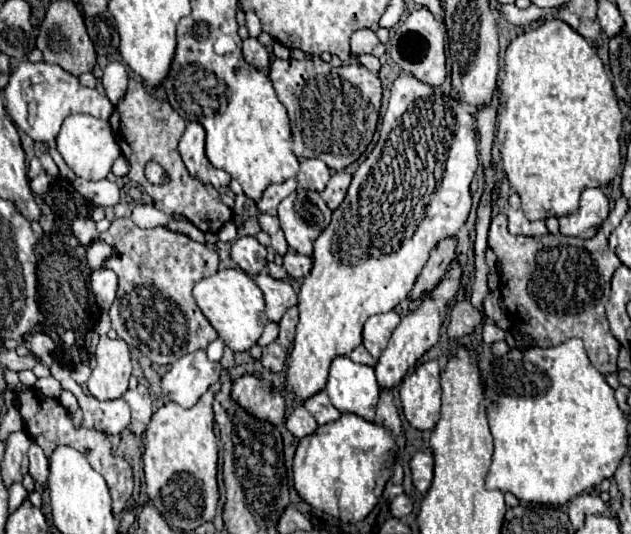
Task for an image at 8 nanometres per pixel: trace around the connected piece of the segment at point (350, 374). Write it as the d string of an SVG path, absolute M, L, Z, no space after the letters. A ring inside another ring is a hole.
M349 356L331 362L327 394L339 412L351 412L365 420L373 420L379 400L379 384L371 366L357 364Z

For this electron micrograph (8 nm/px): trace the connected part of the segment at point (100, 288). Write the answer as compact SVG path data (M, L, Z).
M99 268L91 274L91 288L95 292L97 304L101 306L103 312L109 310L109 306L115 300L115 292L117 292L117 274L109 268Z

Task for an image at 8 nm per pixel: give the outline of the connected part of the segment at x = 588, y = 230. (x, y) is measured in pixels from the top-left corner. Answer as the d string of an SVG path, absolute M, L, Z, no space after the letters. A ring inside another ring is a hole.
M589 188L581 194L581 208L569 218L559 218L559 230L565 236L593 238L607 216L609 216L607 196L603 194L601 188Z

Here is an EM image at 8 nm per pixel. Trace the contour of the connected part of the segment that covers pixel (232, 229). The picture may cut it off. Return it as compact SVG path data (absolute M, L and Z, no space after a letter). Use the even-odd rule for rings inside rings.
M229 220L219 232L217 232L217 238L219 242L233 242L237 238L237 226L233 220Z

